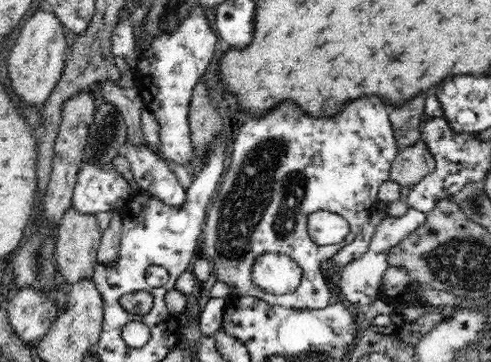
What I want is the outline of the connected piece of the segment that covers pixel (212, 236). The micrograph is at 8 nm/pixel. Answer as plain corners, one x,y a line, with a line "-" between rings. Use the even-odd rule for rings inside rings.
363,96
347,102
339,114
331,118
307,116
295,102
281,102
271,112
251,118
237,132
229,170
218,185
217,198
207,210
203,227
202,253
213,265
217,280
234,288
233,296
259,298
272,306
299,310
319,310
330,306
336,298
333,288
322,275
320,264
351,245
362,233
378,204
379,188
390,180
395,156
400,151
391,125
390,109
379,96
-
329,211
347,220
349,235
339,244
319,246
308,234
308,218
314,212
-
277,252
291,257
303,271
300,286
289,294
269,294
253,283
251,266
257,256

